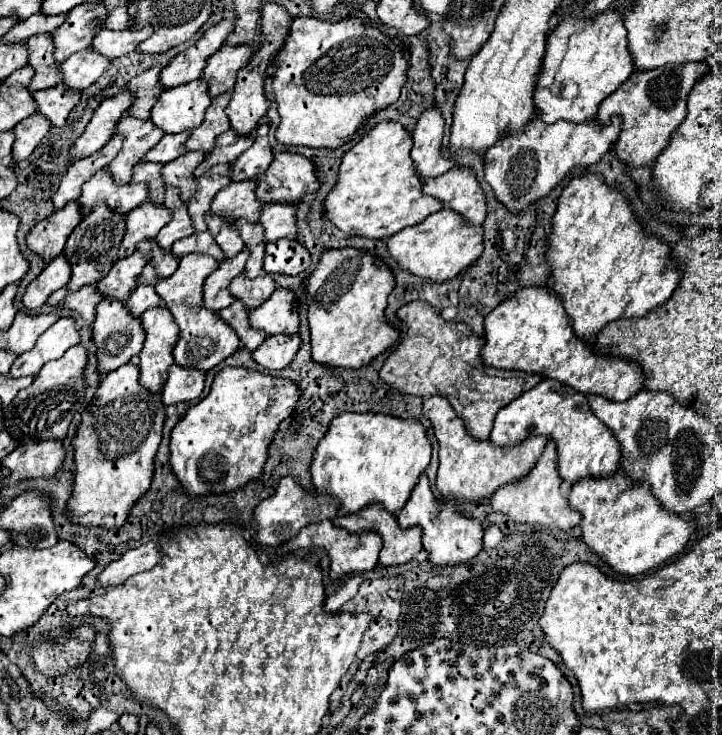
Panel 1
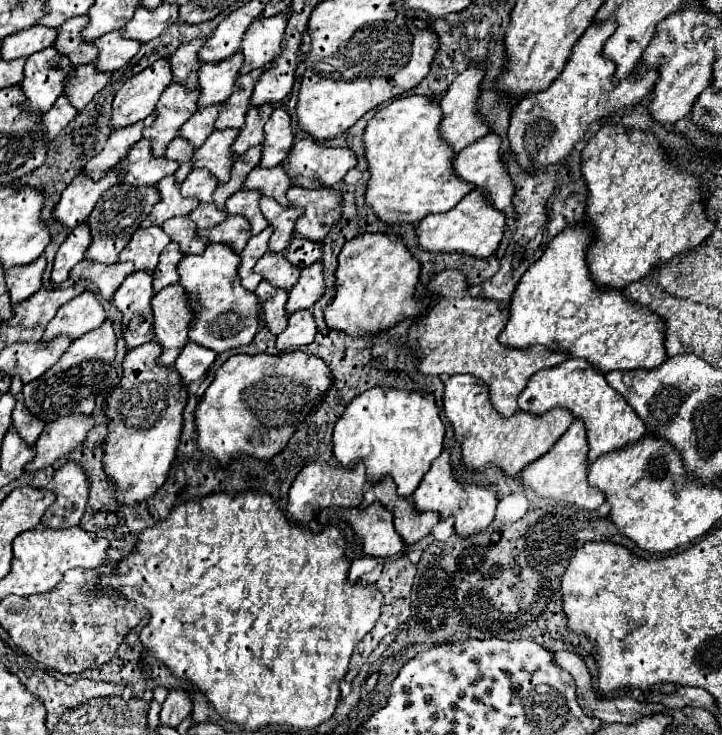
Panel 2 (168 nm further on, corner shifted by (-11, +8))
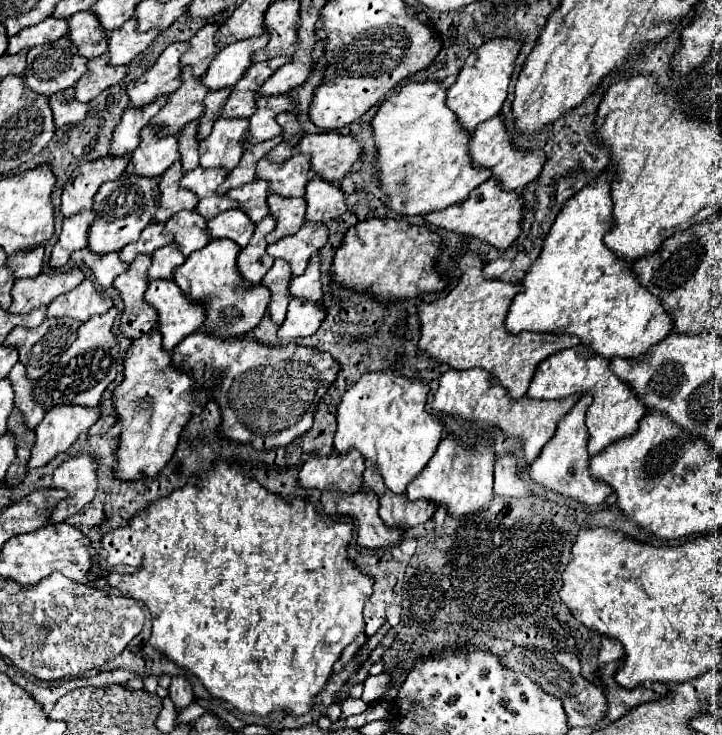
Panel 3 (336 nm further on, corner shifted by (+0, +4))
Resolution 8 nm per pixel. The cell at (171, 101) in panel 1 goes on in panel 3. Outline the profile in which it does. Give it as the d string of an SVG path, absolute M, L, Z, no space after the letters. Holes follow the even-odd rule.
M262 33L258 37L244 39L244 41L224 47L214 57L210 69L202 77L204 85L210 91L236 85L236 81L240 81L240 77L252 65L252 53L256 53L256 49L264 49L264 45L268 45L268 35L270 33Z

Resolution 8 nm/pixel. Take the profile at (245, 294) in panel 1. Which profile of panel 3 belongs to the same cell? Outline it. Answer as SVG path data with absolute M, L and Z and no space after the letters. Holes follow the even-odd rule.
M304 223L302 229L292 235L284 237L272 245L268 245L268 253L280 259L286 259L292 265L294 275L302 275L308 267L308 259L312 253L320 251L328 241L328 227L316 223Z

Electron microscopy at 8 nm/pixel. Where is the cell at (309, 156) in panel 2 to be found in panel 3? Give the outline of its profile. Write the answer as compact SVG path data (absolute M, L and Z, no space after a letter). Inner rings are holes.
M324 131L316 135L304 135L296 145L296 151L312 155L312 171L316 175L340 185L350 173L352 165L360 159L362 143L354 135Z

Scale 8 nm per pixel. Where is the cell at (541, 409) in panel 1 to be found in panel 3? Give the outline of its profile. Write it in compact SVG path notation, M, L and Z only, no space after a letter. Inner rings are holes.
M582 345L562 349L560 353L554 353L552 357L544 359L538 365L536 375L528 389L528 397L532 399L564 399L572 393L592 393L594 397L594 403L586 415L586 425L590 431L590 443L588 443L590 455L596 455L610 443L632 435L638 429L640 419L646 415L644 403L632 391L632 387L620 377L612 375L610 361L604 361L604 357L596 357L592 349L584 349Z

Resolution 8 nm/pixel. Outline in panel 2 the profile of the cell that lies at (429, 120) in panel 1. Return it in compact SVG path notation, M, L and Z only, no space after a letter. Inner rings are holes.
M469 67L465 73L461 73L451 87L445 91L445 95L439 101L441 107L441 125L439 125L439 135L447 141L447 145L451 145L453 155L461 153L467 145L475 143L477 139L481 139L483 135L487 135L487 127L477 119L475 115L475 101L479 97L479 83L483 79L483 71L479 67Z

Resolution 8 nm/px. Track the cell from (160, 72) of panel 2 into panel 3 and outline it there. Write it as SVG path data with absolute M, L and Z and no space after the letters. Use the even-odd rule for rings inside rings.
M188 41L172 43L164 49L158 61L140 77L128 83L130 107L142 107L160 95L170 95L180 87L180 57L188 51Z

